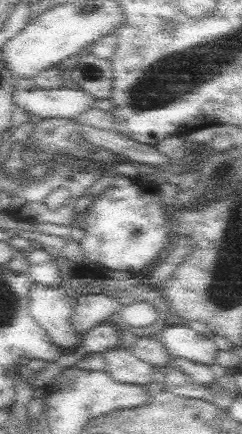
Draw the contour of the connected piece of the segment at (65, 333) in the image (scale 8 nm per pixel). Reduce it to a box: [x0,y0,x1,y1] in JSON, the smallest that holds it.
[30,282,82,351]

